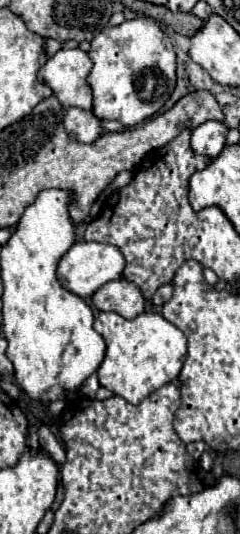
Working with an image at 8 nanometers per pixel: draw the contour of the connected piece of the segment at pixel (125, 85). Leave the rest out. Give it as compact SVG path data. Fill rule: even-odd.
M151 17L105 27L91 41L89 57L93 59L93 69L87 83L93 91L93 113L99 119L115 119L125 127L135 127L155 115L175 89L175 49ZM141 81L145 83L143 97L139 93Z

